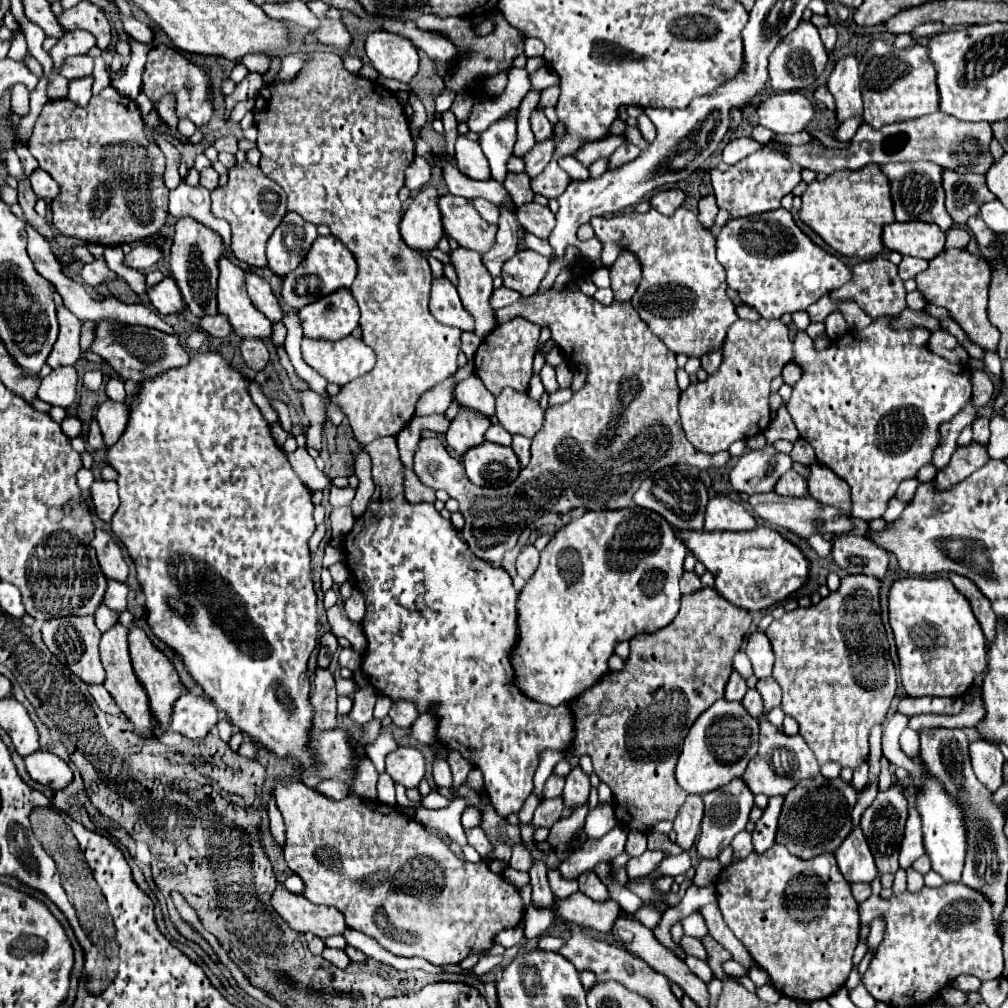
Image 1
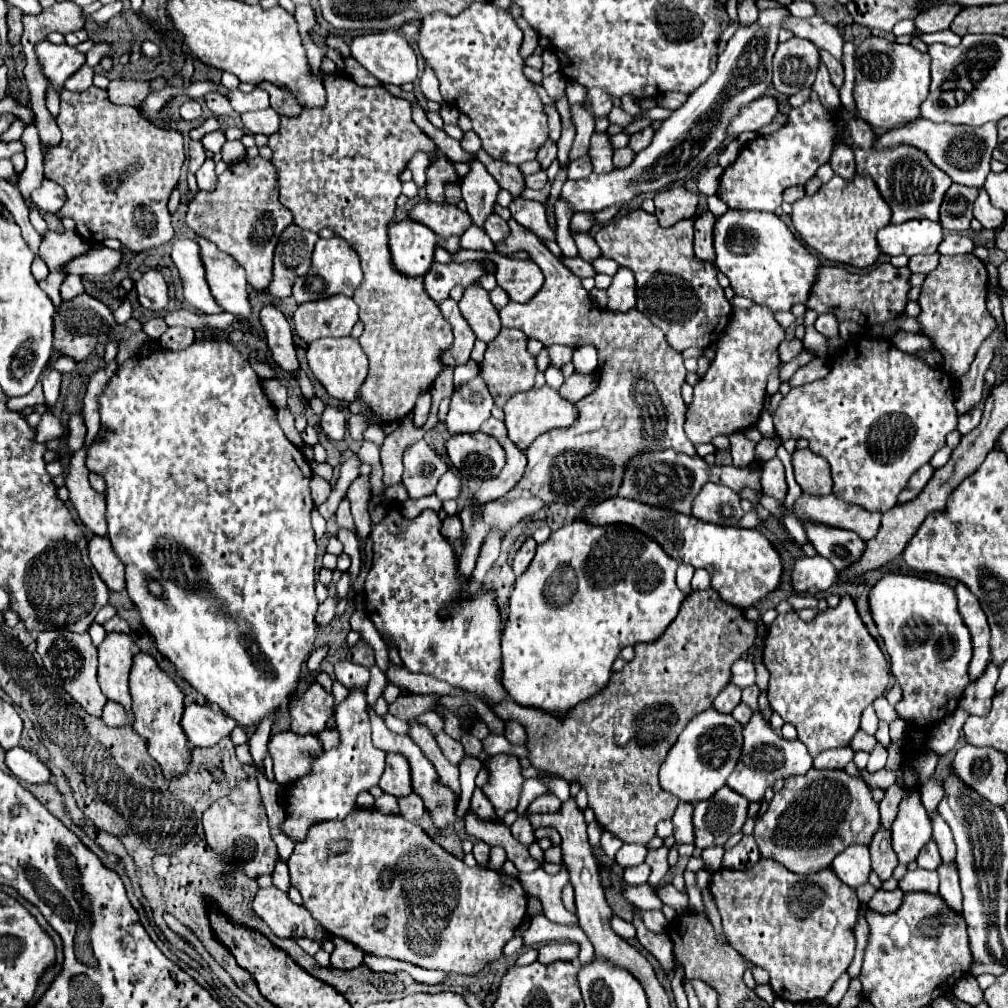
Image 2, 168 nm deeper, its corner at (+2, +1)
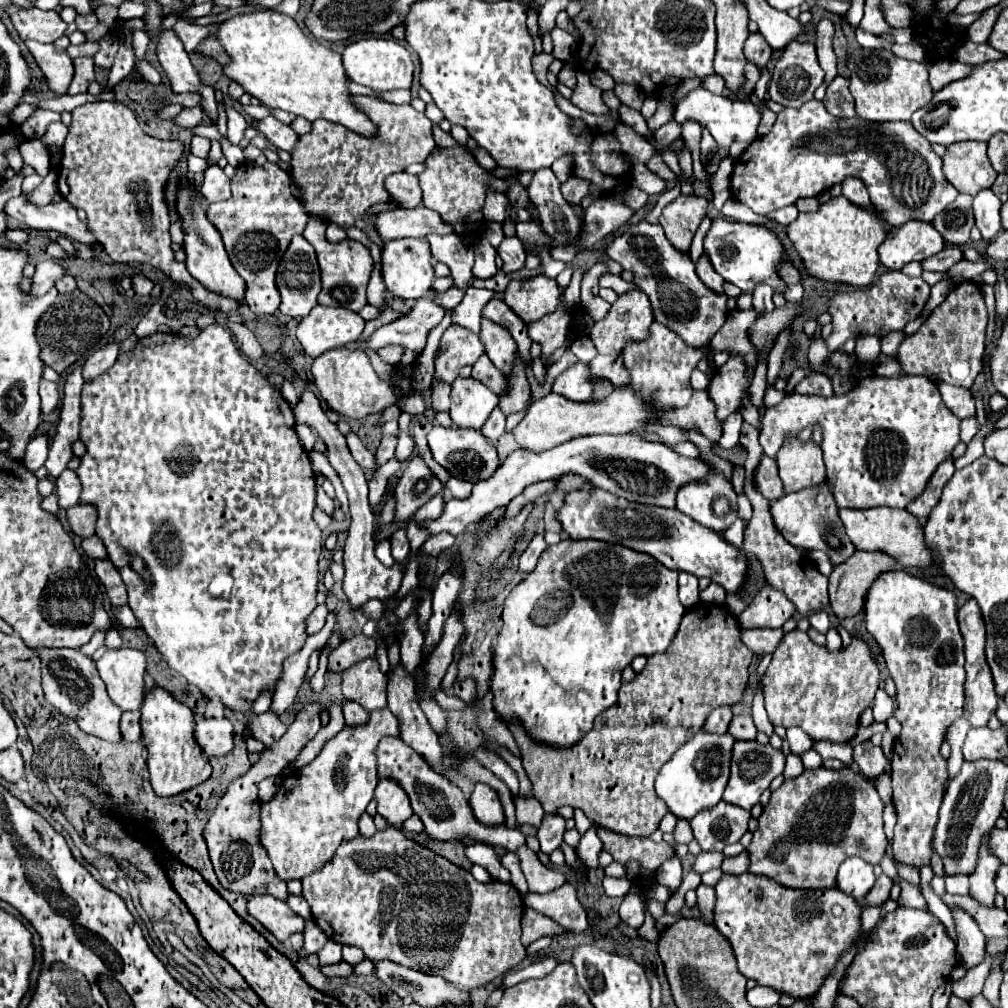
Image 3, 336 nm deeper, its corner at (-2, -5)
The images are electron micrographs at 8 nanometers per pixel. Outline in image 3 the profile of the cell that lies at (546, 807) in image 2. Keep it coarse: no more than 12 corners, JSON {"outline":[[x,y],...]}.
{"outline":[[544,815],[538,829],[544,853],[560,847],[566,821],[560,815]]}

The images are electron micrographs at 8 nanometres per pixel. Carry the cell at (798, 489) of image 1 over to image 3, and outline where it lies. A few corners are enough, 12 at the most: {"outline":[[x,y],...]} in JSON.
{"outline":[[764,455],[756,471],[756,487],[768,501],[784,495],[776,459]]}

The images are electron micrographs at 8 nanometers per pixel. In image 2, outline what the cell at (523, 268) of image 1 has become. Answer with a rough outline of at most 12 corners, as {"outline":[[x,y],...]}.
{"outline":[[486,256],[512,301],[528,303],[544,285],[532,259]]}

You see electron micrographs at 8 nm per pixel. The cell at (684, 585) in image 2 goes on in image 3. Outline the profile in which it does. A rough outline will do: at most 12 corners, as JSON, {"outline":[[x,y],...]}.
{"outline":[[680,573],[680,601],[686,609],[700,601],[698,577]]}

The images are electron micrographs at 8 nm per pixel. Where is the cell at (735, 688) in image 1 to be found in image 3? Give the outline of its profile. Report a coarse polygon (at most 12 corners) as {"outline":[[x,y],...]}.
{"outline":[[718,707],[708,715],[704,729],[728,731],[732,707]]}

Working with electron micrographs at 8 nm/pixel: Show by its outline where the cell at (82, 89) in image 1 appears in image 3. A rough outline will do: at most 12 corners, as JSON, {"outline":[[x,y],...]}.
{"outline":[[74,59],[68,95],[86,93],[94,81],[94,59]]}

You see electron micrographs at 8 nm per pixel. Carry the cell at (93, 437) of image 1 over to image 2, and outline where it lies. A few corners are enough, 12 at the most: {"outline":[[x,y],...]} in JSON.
{"outline":[[68,419],[68,449],[76,453],[86,437],[84,419]]}

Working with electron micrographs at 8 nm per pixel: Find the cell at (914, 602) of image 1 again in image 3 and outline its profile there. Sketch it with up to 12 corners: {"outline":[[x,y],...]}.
{"outline":[[902,569],[866,627],[896,683],[894,857],[930,861],[964,707],[956,595]]}

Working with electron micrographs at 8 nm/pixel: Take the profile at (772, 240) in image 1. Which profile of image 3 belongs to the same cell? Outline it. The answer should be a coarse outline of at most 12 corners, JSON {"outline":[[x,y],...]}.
{"outline":[[712,221],[704,251],[742,291],[778,275],[784,243],[764,225]]}

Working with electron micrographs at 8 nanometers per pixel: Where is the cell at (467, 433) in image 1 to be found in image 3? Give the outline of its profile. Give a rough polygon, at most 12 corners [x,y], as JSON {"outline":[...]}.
{"outline":[[472,377],[452,383],[454,425],[482,429],[496,393]]}

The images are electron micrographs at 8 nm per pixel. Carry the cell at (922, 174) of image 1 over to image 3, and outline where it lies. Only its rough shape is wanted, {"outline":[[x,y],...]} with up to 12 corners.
{"outline":[[780,111],[736,159],[768,215],[848,175],[890,227],[958,195],[912,123]]}

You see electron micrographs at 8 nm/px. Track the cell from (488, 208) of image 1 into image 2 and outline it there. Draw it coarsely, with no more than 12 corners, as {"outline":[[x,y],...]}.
{"outline":[[496,213],[484,229],[494,245],[508,237],[508,223]]}

